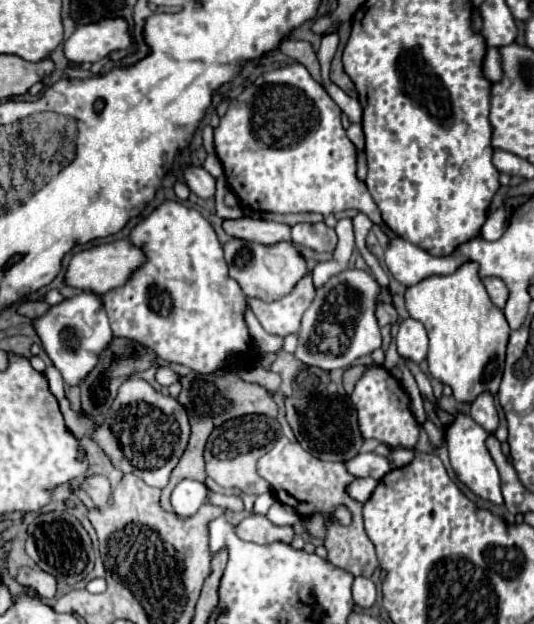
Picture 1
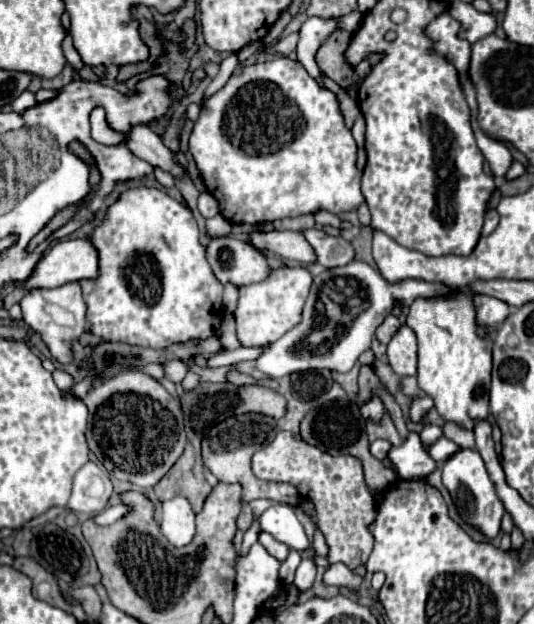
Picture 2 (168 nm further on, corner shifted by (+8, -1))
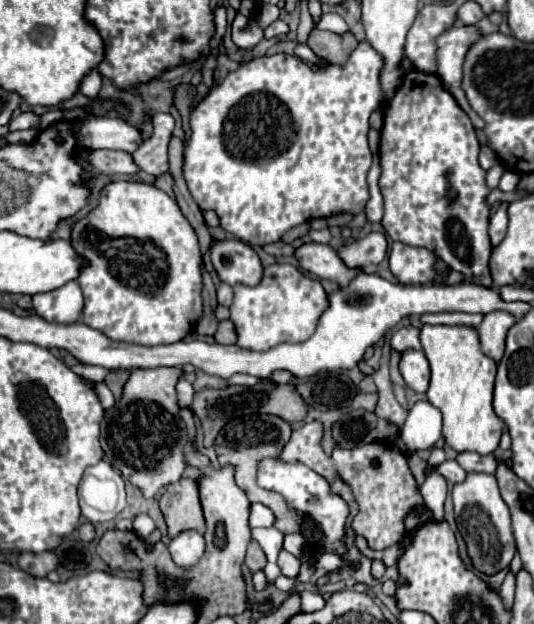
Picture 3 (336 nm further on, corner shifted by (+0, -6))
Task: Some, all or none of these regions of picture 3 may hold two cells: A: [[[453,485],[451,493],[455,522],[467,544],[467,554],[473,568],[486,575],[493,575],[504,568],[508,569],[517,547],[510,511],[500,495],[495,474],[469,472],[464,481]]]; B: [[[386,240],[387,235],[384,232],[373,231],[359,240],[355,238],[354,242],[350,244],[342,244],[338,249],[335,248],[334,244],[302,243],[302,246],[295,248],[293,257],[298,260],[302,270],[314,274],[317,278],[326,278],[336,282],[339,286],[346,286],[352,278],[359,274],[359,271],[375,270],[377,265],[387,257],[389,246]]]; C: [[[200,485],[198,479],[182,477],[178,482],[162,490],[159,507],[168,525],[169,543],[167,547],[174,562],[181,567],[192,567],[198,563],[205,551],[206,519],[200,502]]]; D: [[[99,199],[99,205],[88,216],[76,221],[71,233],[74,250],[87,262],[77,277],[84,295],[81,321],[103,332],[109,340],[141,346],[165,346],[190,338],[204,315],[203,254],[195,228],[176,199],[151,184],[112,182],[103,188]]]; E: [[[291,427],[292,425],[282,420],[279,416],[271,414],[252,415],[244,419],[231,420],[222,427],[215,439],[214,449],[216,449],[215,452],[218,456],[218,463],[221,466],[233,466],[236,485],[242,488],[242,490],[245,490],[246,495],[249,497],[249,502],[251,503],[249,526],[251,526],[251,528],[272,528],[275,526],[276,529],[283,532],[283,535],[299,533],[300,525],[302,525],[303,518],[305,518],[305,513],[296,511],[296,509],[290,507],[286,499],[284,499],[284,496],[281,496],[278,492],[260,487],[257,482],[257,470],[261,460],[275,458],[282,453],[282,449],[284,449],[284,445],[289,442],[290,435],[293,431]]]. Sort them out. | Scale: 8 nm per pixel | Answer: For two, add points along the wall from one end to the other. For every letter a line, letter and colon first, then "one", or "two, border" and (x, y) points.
A: one
B: two, border (336, 249), (337, 255), (346, 266), (359, 270)
C: two, border (203, 534), (192, 528), (187, 528), (170, 538)
D: one
E: two, border (251, 504), (254, 502), (263, 503), (274, 514), (275, 525)

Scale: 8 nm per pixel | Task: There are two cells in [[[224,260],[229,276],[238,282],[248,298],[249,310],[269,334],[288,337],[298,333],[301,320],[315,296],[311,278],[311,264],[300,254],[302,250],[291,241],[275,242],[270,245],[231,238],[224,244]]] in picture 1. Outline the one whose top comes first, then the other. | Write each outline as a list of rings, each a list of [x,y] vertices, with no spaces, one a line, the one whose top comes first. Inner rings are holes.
[[[231,238],[224,244],[223,251],[229,276],[238,282],[248,299],[256,298],[264,302],[281,300],[287,294],[291,294],[302,278],[311,273],[311,264],[306,264],[306,258],[300,254],[302,250],[291,241],[264,245]]]
[[[309,274],[296,284],[291,294],[287,294],[281,300],[264,302],[249,298],[248,306],[266,332],[288,337],[300,331],[301,320],[313,302],[314,296],[315,289]]]

